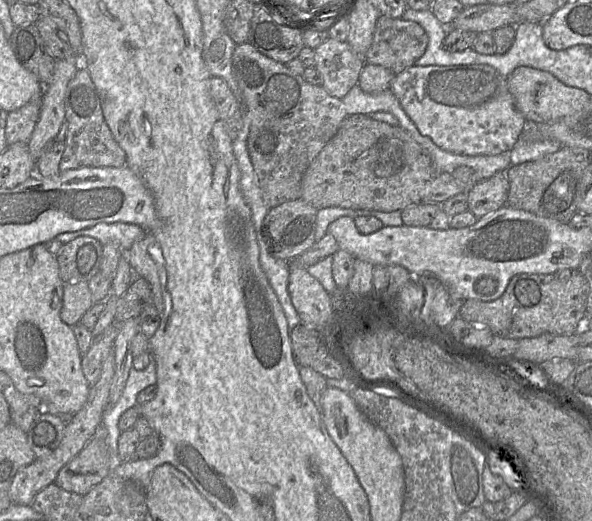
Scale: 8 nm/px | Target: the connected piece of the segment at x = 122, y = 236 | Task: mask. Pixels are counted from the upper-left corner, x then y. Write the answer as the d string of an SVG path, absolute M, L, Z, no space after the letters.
M99 223L87 229L61 233L55 239L65 245L77 237L88 236L97 239L102 245L116 243L126 254L135 242L143 238L145 232L136 224Z

